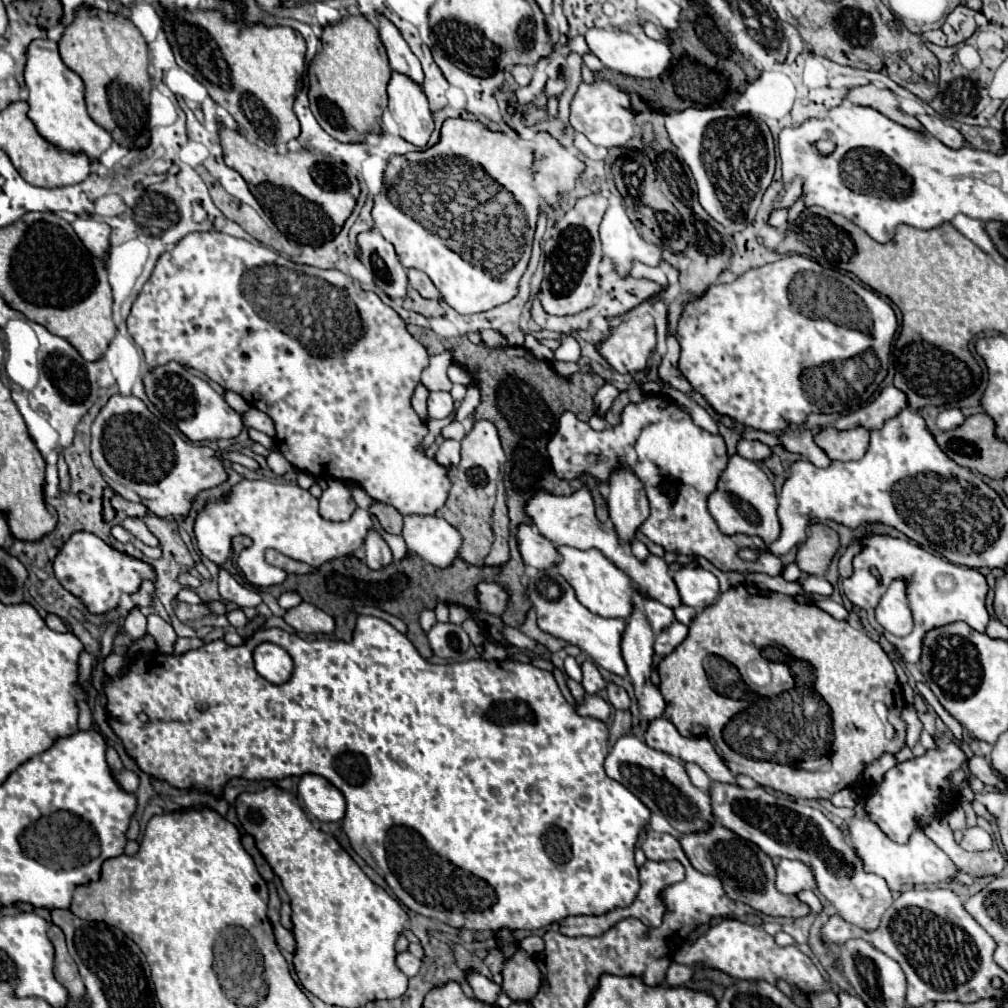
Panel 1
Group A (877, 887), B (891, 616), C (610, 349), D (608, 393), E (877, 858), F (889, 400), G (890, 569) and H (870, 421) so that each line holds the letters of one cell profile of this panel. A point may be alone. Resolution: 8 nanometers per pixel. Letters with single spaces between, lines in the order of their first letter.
A
B
C
D
E
F H
G

